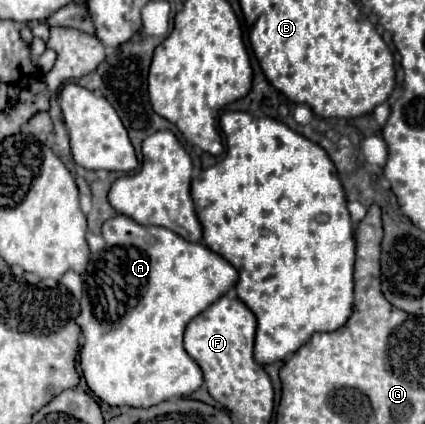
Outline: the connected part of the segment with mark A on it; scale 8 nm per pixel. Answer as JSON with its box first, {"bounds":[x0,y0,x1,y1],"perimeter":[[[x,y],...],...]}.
{"bounds":[76,214,238,408],"perimeter":[[[118,214],[110,220],[106,220],[102,224],[102,236],[106,240],[106,248],[104,252],[96,258],[96,262],[90,262],[82,274],[84,280],[84,296],[80,300],[80,314],[76,318],[76,324],[82,330],[84,342],[80,348],[80,368],[82,368],[82,376],[88,384],[88,388],[94,392],[96,398],[100,398],[102,402],[106,402],[108,406],[132,406],[132,408],[150,408],[154,404],[160,404],[164,400],[170,400],[174,396],[190,396],[192,392],[196,392],[202,386],[202,370],[200,366],[188,356],[188,352],[182,346],[182,336],[184,336],[184,328],[186,324],[198,316],[200,312],[204,312],[210,304],[214,304],[218,298],[222,298],[238,280],[238,272],[236,268],[226,262],[222,256],[214,254],[210,248],[206,248],[204,244],[194,244],[194,242],[186,242],[184,238],[180,238],[178,234],[174,234],[168,228],[160,228],[160,226],[140,226],[136,224],[132,218]]]}

